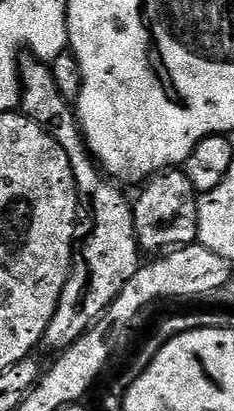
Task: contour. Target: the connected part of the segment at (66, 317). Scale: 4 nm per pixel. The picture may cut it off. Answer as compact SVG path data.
M27 52L18 59L18 71L22 113L41 124L41 128L45 128L45 132L49 132L53 140L65 148L65 156L69 156L69 164L73 164L73 180L79 193L79 235L71 256L71 274L42 341L44 347L62 352L102 318L109 304L117 300L121 288L133 280L133 272L137 272L141 265L141 251L135 235L132 203L129 198L127 202L126 196L119 191L122 189L104 173L92 156L87 141L83 139L76 111L72 103L61 96L50 65Z

